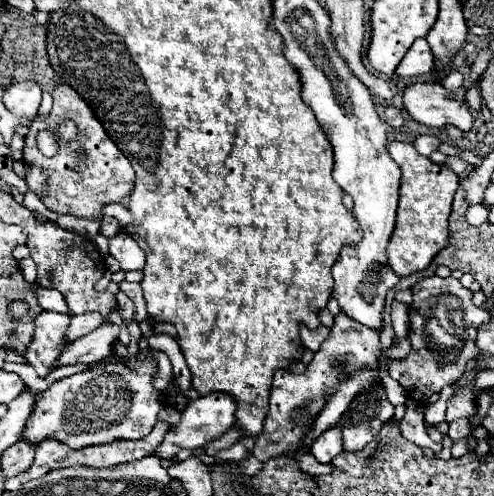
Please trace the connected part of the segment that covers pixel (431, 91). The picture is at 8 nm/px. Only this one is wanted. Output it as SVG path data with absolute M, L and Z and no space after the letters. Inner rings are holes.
M468 79L458 91L448 91L438 81L414 83L404 91L404 109L422 125L454 125L466 133L474 127L474 115L464 105L464 93L470 85L472 81Z

